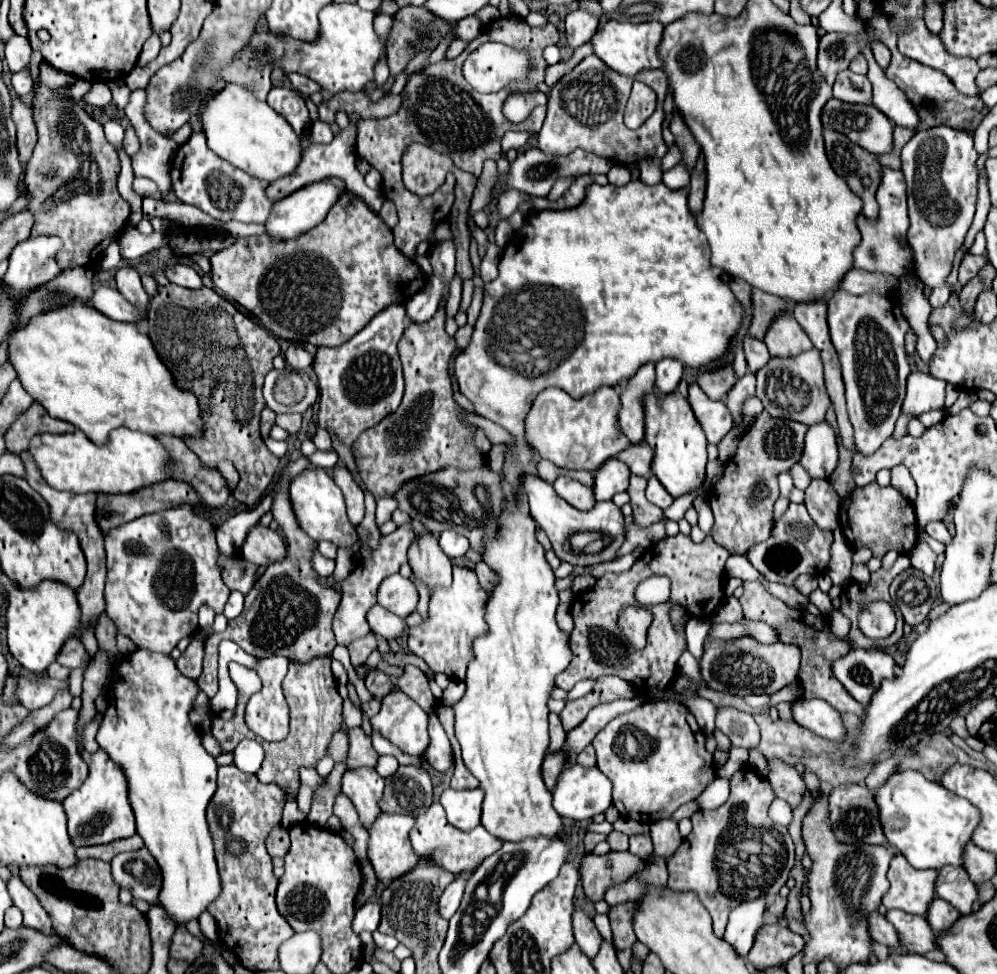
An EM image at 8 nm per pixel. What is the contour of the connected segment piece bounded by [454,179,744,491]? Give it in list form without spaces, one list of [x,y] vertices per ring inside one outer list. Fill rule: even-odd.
[[[640,179],[638,181],[630,181],[622,187],[618,185],[590,185],[586,191],[586,199],[582,201],[582,205],[574,207],[574,209],[564,209],[564,211],[538,211],[536,215],[532,215],[522,229],[518,229],[512,237],[512,241],[508,243],[502,261],[498,265],[500,275],[496,281],[484,285],[484,305],[482,305],[482,313],[474,325],[474,335],[472,341],[468,345],[468,349],[456,357],[454,363],[454,373],[456,379],[460,383],[460,393],[466,395],[472,403],[478,415],[502,425],[504,429],[508,429],[514,437],[516,437],[516,445],[508,447],[508,461],[504,463],[504,471],[502,471],[502,479],[504,483],[508,483],[512,487],[512,491],[516,491],[520,485],[520,477],[526,471],[532,471],[534,467],[534,453],[530,449],[530,445],[526,443],[524,437],[524,417],[528,415],[534,397],[546,389],[548,385],[552,387],[560,387],[564,389],[570,397],[580,399],[586,393],[596,391],[598,387],[616,387],[622,379],[630,379],[644,363],[658,363],[660,359],[672,357],[678,359],[680,363],[684,363],[686,367],[692,369],[700,369],[720,357],[724,357],[728,353],[730,341],[732,337],[738,333],[740,323],[744,319],[744,309],[738,303],[738,299],[734,297],[734,293],[730,291],[730,285],[724,279],[724,273],[714,267],[710,263],[710,247],[706,251],[706,235],[702,231],[698,231],[696,225],[696,217],[690,213],[688,209],[688,189],[668,189],[664,183],[658,183],[654,187],[644,185]],[[532,347],[542,347],[546,349],[550,363],[546,365],[546,369],[536,367],[536,359],[530,357],[530,349]]]

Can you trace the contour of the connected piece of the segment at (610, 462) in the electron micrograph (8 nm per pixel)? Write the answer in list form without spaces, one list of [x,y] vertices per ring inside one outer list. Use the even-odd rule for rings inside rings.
[[[616,457],[606,459],[606,463],[602,463],[602,467],[596,471],[596,477],[594,477],[596,501],[608,501],[616,493],[626,491],[628,489],[628,477],[630,477],[630,469],[624,461],[620,461]]]

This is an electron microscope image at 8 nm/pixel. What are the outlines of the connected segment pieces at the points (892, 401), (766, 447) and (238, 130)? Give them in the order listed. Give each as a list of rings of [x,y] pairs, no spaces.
[[[836,293],[828,303],[828,327],[842,365],[842,377],[846,385],[846,405],[848,405],[850,423],[854,427],[854,445],[862,455],[872,455],[894,433],[894,423],[900,415],[906,377],[910,373],[910,363],[908,363],[910,359],[904,351],[904,335],[910,329],[910,325],[904,319],[900,305],[894,297],[876,295],[876,293],[868,293],[862,297],[850,293]]]
[[[762,411],[754,425],[742,435],[736,459],[732,457],[732,461],[726,465],[724,477],[714,487],[716,495],[710,495],[710,507],[716,521],[716,531],[710,535],[720,547],[728,549],[730,553],[744,555],[748,547],[770,537],[774,523],[774,501],[780,495],[778,475],[800,461],[806,431],[808,427],[804,423],[774,419]]]
[[[228,83],[216,97],[206,101],[202,109],[202,127],[208,139],[208,147],[234,167],[248,175],[272,183],[280,177],[292,175],[302,161],[300,137],[268,107],[266,101],[258,101],[250,91],[236,83]]]

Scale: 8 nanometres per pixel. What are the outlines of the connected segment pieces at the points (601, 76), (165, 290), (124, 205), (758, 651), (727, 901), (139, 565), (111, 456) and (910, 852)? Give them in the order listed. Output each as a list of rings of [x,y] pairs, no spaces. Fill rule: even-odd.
[[[588,55],[552,87],[548,95],[548,115],[538,133],[538,147],[550,155],[568,155],[574,149],[588,149],[596,155],[612,159],[612,163],[616,165],[638,163],[646,157],[664,157],[668,151],[662,126],[666,91],[668,79],[662,69],[648,69],[636,77],[626,77],[612,71],[606,63],[596,59],[596,55]],[[634,81],[642,81],[652,87],[658,95],[658,105],[644,127],[630,131],[628,127],[624,127],[622,113]]]
[[[178,285],[160,287],[160,293],[150,301],[148,309],[148,337],[152,339],[160,359],[172,371],[176,385],[182,389],[190,389],[200,399],[202,415],[204,415],[204,437],[186,439],[186,445],[202,459],[204,465],[216,467],[218,461],[230,459],[238,473],[240,483],[234,489],[234,497],[248,507],[256,507],[274,479],[280,459],[272,455],[260,437],[260,413],[266,407],[262,397],[262,385],[268,371],[272,371],[272,359],[280,353],[280,345],[272,333],[268,333],[262,325],[244,317],[232,303],[224,297],[218,297],[214,289],[184,289]]]
[[[48,63],[40,65],[40,87],[34,101],[38,143],[26,169],[26,187],[30,191],[28,209],[36,217],[32,237],[58,235],[64,241],[56,257],[62,269],[94,263],[122,235],[130,215],[128,201],[116,189],[116,175],[120,171],[118,153],[106,141],[102,125],[80,105],[74,105],[72,99],[54,93],[56,87],[72,83],[76,83],[72,75],[64,75]]]
[[[738,637],[732,641],[706,639],[704,655],[700,659],[700,673],[708,687],[724,693],[734,693],[734,689],[748,687],[754,693],[776,693],[782,687],[796,681],[800,669],[800,649],[796,645],[762,645],[754,637]]]
[[[742,765],[730,777],[730,789],[732,795],[722,807],[712,811],[700,809],[692,815],[692,833],[682,841],[676,855],[668,861],[668,887],[678,893],[696,893],[700,903],[712,915],[714,933],[718,937],[724,935],[728,911],[732,911],[736,903],[754,899],[762,893],[778,893],[796,863],[794,843],[788,829],[776,825],[768,817],[768,807],[774,801],[768,779],[758,775],[752,767]],[[740,851],[748,853],[746,861],[738,857]],[[708,891],[716,891],[714,899],[708,897]]]
[[[180,505],[176,509],[138,517],[130,523],[114,527],[106,533],[106,615],[114,621],[116,631],[132,639],[138,647],[170,655],[176,643],[198,631],[198,609],[206,601],[216,601],[216,613],[224,611],[230,589],[224,585],[218,569],[218,547],[214,539],[216,527],[200,519],[192,507]]]
[[[126,427],[116,429],[108,445],[102,447],[94,445],[82,431],[70,435],[36,435],[30,443],[30,453],[50,487],[72,493],[134,493],[152,483],[168,481],[172,465],[170,453],[156,437]]]
[[[920,771],[892,773],[888,781],[876,791],[880,807],[880,821],[884,835],[912,867],[916,869],[942,869],[944,865],[962,865],[964,849],[972,841],[972,833],[980,821],[978,809],[940,783],[928,781]]]

